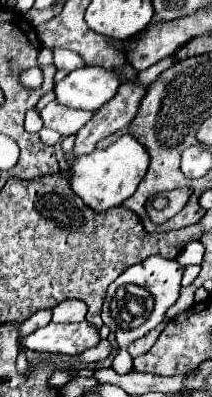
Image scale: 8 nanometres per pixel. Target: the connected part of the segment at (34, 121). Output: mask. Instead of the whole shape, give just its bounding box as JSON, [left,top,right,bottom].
[26,107,42,133]

